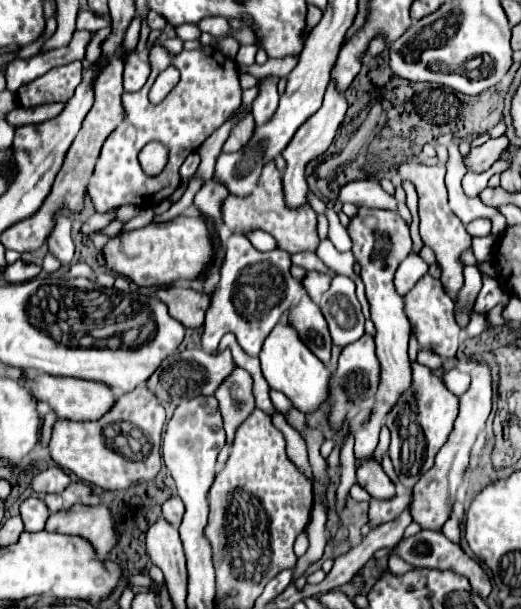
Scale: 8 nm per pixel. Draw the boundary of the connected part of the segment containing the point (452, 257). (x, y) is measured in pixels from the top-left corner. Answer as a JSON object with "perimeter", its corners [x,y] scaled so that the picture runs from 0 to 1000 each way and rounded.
{"perimeter":[[[787,259],[783,266],[768,269],[764,286],[772,292],[791,296],[791,302],[798,305],[802,315],[802,351],[806,351],[806,388],[814,394],[818,404],[825,404],[837,417],[837,430],[848,443],[845,463],[856,473],[856,483],[864,489],[875,489],[879,476],[891,466],[891,433],[883,430],[883,417],[891,411],[898,411],[906,404],[906,388],[891,378],[891,368],[875,358],[875,351],[864,345],[860,338],[860,325],[856,325],[856,305],[852,305],[852,286],[856,276],[821,276],[814,269],[806,269],[802,259]]]}

